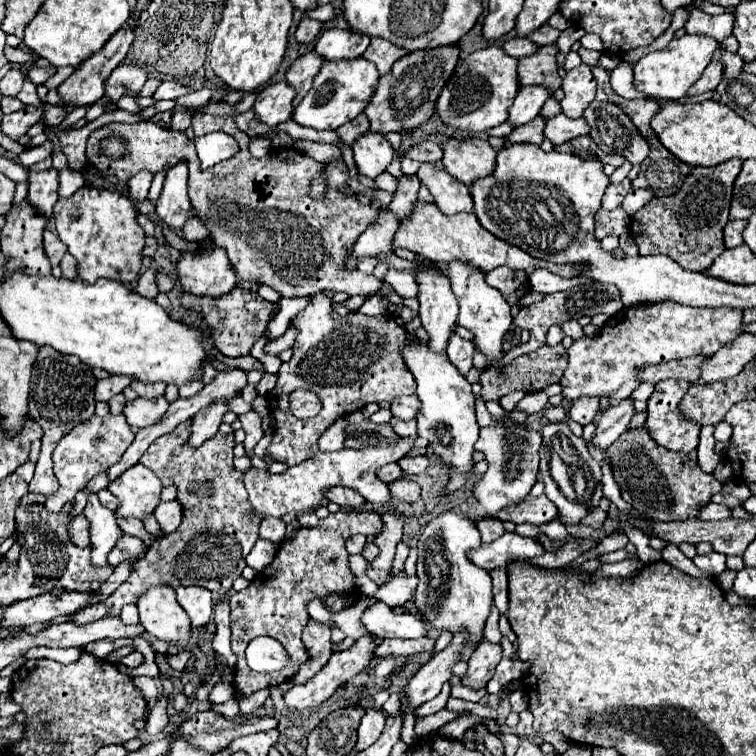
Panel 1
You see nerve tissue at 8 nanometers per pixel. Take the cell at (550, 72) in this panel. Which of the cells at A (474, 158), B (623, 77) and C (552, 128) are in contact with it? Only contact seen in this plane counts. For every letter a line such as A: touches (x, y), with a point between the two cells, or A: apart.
A: apart
B: apart
C: apart

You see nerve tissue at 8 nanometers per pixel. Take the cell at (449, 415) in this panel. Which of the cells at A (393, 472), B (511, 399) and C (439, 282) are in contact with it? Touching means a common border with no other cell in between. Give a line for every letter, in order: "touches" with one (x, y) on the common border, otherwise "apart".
A: apart
B: apart
C: touches (433, 351)

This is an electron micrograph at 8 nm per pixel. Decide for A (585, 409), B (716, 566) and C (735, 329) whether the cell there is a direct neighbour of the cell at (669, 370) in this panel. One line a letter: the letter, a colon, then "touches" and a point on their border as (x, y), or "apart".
A: apart
B: apart
C: touches (669, 360)

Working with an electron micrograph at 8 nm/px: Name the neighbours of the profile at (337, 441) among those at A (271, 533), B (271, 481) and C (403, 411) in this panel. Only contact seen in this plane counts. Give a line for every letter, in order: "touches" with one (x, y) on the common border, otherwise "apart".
A: apart
B: touches (331, 452)
C: apart

